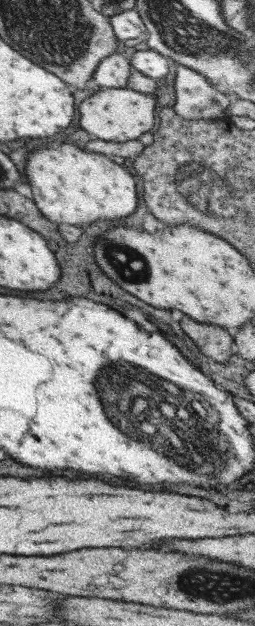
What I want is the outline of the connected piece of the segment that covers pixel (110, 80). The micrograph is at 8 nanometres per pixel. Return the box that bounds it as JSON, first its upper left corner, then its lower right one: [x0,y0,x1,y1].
[94,53,133,90]

